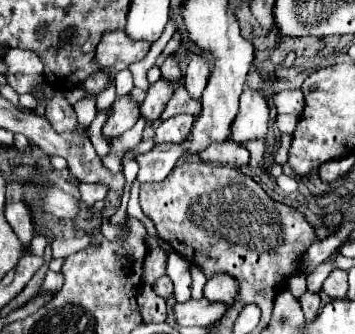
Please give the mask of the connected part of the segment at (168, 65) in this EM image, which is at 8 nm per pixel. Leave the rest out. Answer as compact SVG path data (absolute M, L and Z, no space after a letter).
M169 54L169 56L165 58L163 70L165 70L165 76L163 76L163 78L167 78L167 80L179 80L179 78L181 78L181 70L179 70L179 64L177 64L177 60L173 58L173 54Z

